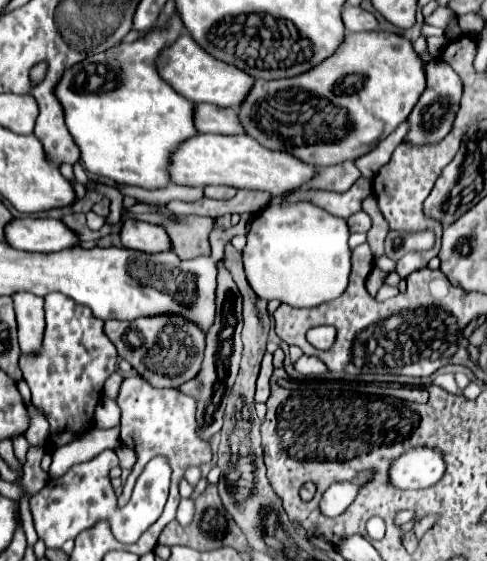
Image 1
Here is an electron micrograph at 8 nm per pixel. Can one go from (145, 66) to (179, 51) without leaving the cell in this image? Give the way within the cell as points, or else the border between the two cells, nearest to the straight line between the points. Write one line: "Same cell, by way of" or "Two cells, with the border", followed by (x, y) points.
Two cells, with the border (184, 30), (179, 39), (168, 49), (165, 49), (156, 60), (159, 75), (167, 83), (170, 83), (175, 91), (181, 94)

